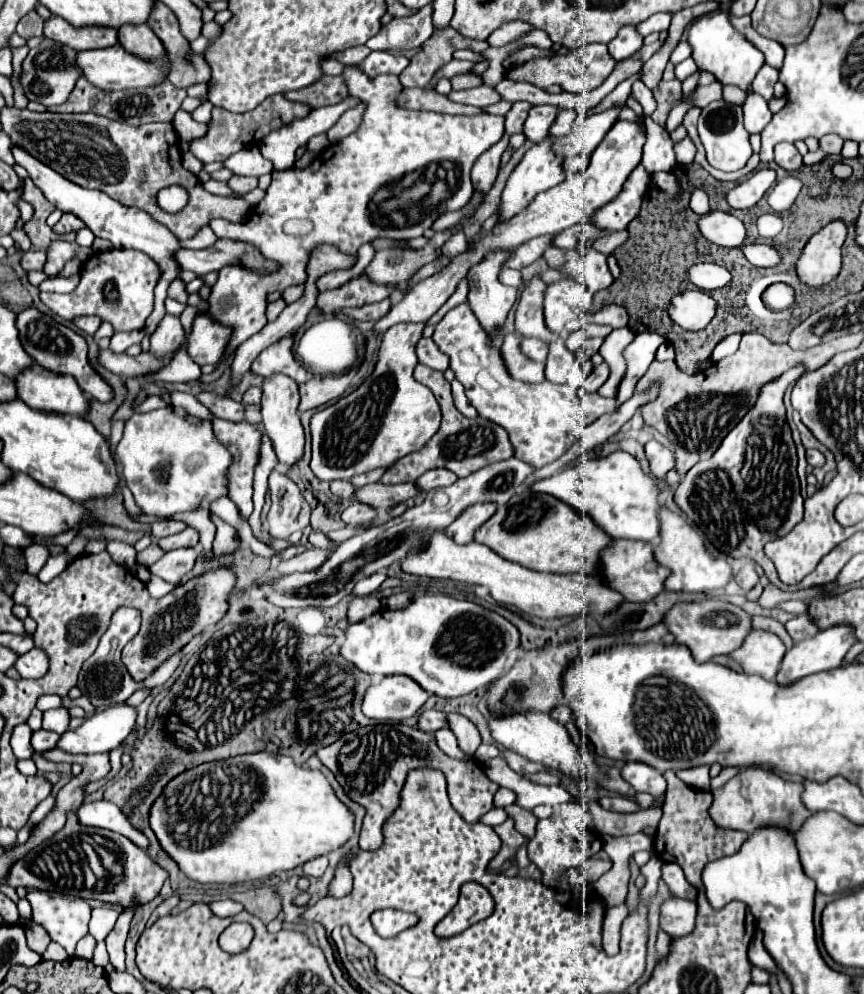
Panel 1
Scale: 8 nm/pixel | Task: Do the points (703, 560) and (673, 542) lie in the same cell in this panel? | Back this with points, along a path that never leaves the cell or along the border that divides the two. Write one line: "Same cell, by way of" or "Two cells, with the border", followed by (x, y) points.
Same cell, by way of (688, 553)

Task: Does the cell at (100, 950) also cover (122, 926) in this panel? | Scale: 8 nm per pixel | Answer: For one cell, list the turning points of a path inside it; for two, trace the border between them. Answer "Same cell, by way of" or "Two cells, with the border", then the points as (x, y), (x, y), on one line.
Two cells, with the border (105, 941), (111, 965), (114, 965), (117, 971)

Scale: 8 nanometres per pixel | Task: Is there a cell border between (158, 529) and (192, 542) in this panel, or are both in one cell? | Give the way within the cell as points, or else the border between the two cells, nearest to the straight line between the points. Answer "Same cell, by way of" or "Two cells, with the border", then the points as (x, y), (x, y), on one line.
Two cells, with the border (156, 540), (161, 540), (162, 538), (167, 538), (168, 536), (179, 534), (180, 532), (183, 532), (187, 527)

